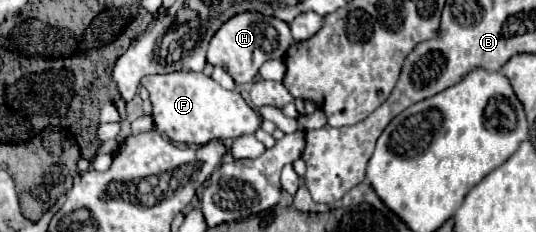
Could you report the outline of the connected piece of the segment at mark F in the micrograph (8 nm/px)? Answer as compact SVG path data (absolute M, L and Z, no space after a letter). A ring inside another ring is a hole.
M172 72L144 76L140 82L150 92L152 118L158 132L166 134L172 142L204 144L208 140L238 138L254 134L260 128L256 112L244 102L238 92L230 92L202 72Z

